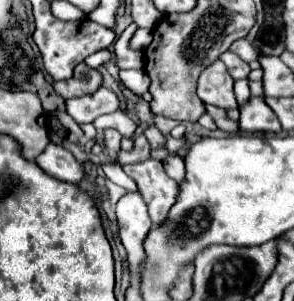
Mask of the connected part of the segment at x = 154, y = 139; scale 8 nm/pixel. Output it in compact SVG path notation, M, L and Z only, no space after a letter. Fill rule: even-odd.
M147 126L143 134L147 136L151 148L161 148L161 146L163 146L163 136L161 136L161 132L159 132L155 126Z

